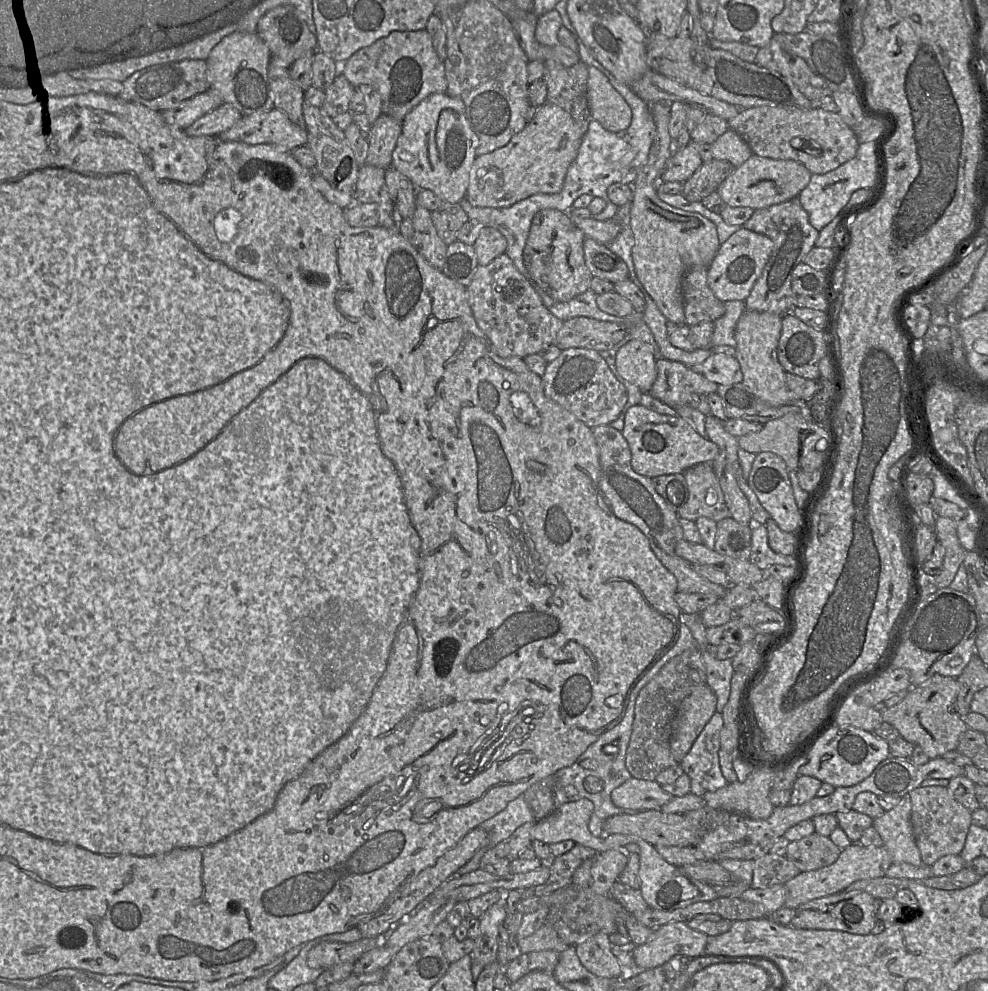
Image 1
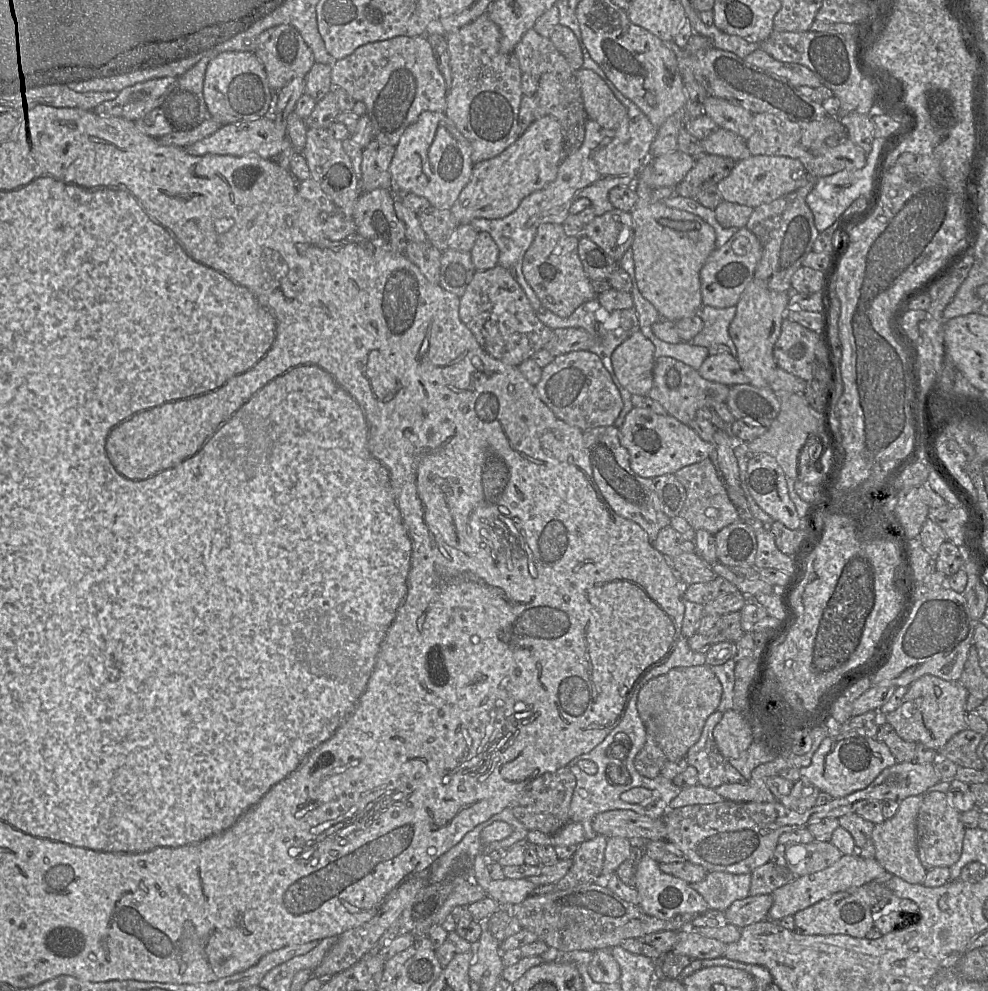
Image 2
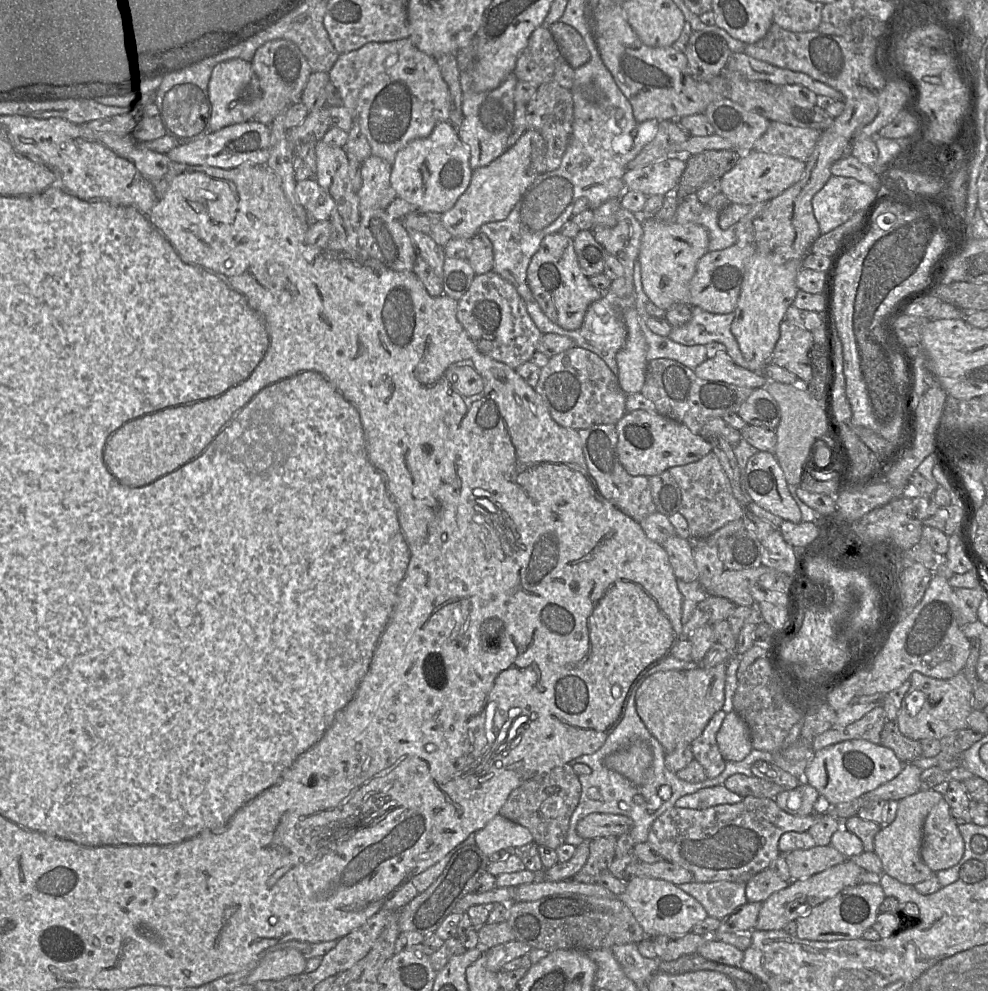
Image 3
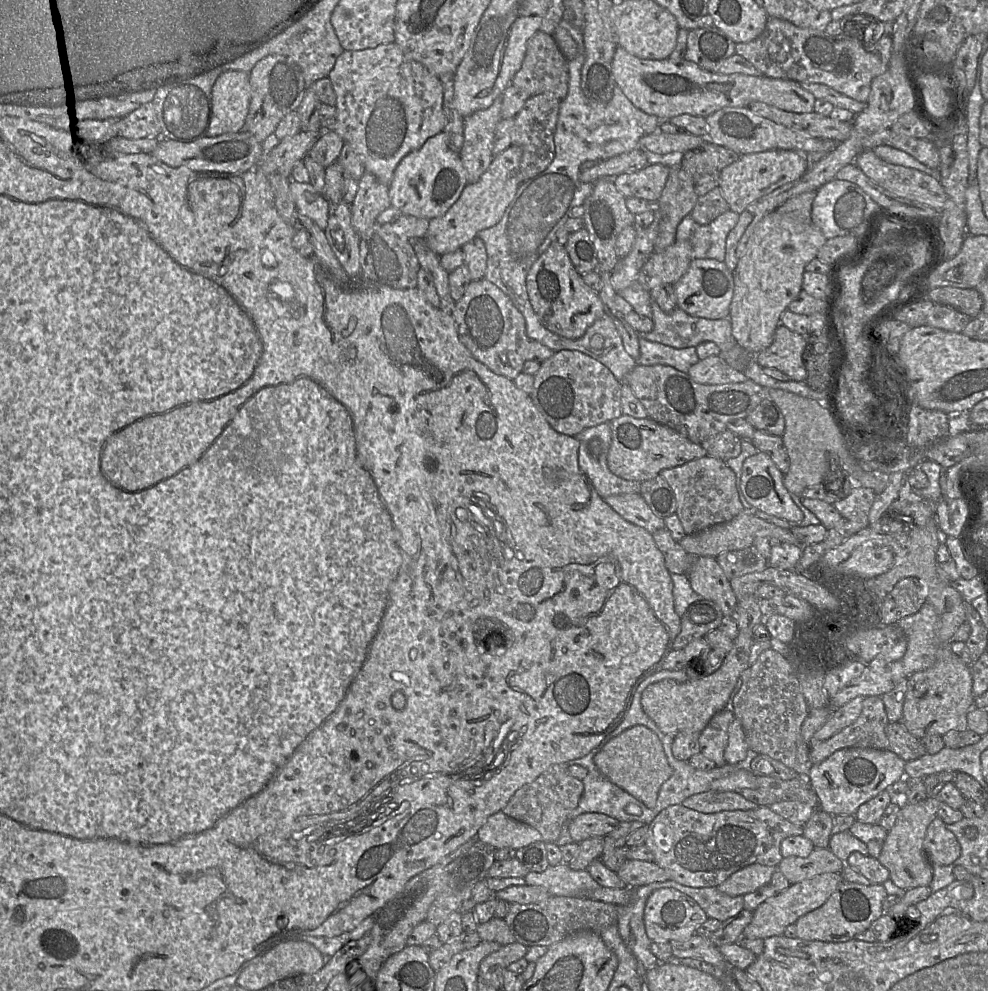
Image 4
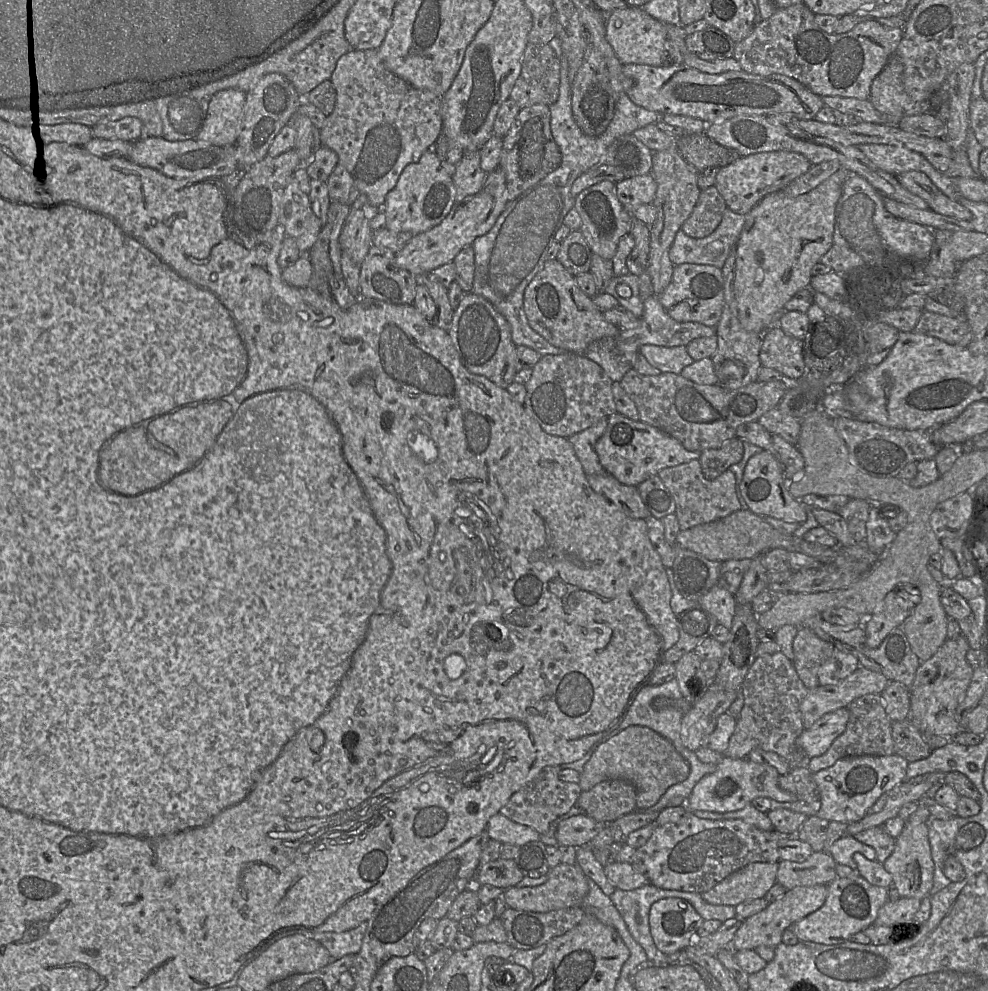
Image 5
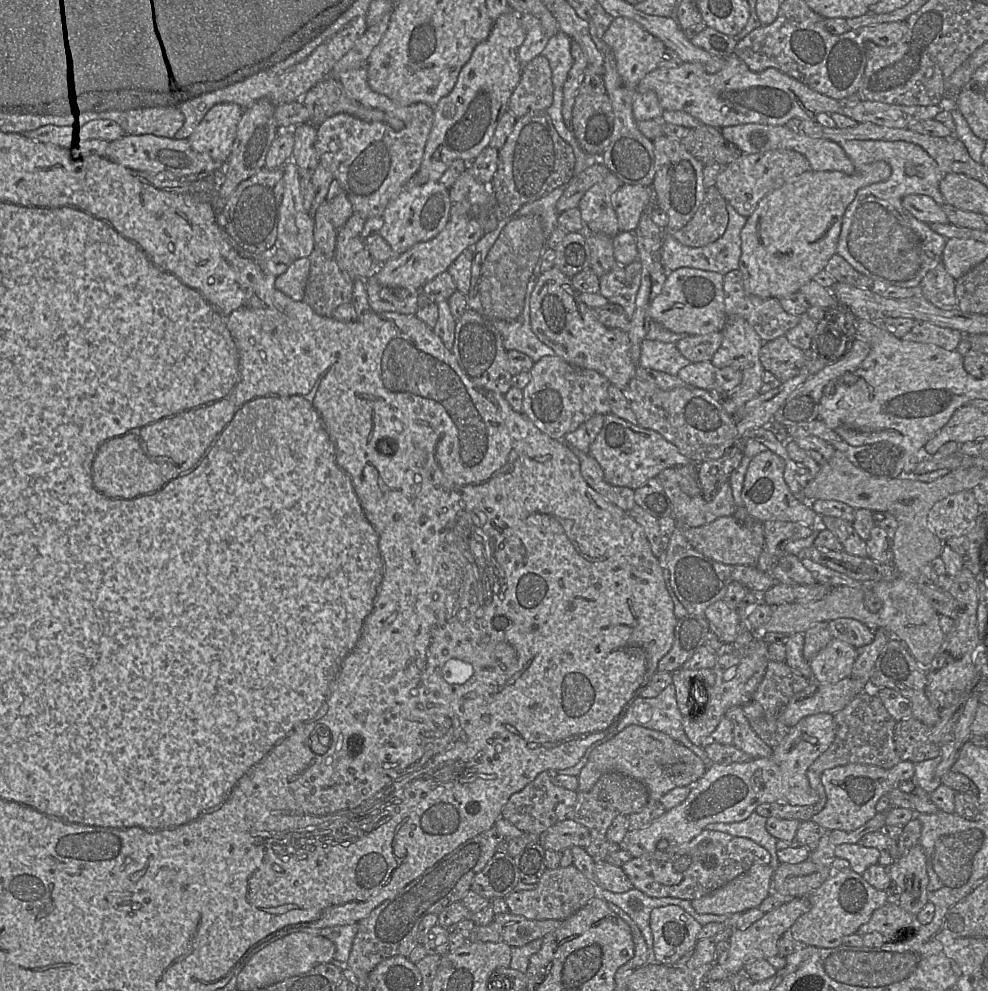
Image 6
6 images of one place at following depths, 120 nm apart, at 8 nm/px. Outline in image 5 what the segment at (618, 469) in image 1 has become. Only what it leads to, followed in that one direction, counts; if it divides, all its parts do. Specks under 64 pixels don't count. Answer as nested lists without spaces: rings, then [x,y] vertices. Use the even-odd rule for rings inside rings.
[[[608,417],[593,426],[568,437],[585,474],[607,473],[599,462],[595,451],[596,442],[603,436],[608,426]]]

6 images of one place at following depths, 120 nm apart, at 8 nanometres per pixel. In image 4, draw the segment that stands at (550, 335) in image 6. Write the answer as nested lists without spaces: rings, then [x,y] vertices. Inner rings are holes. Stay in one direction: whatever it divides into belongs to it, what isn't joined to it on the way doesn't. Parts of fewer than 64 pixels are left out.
[[[551,243],[534,262],[526,277],[531,306],[539,322],[550,332],[566,338],[581,338],[606,309],[597,292],[590,289],[575,270],[564,245]]]

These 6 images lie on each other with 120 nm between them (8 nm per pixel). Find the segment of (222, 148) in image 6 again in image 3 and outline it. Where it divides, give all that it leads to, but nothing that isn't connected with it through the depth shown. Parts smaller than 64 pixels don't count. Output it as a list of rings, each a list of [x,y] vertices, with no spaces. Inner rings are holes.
[[[232,59],[218,63],[212,70],[208,83],[210,103],[209,134],[224,127],[250,121],[260,109],[262,89],[251,62]]]

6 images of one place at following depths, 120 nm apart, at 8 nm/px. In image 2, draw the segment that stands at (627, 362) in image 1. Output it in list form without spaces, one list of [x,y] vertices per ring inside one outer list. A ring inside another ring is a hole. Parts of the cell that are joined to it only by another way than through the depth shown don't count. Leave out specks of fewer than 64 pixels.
[[[641,331],[623,341],[612,353],[614,372],[632,395],[648,396],[653,385],[655,347]]]

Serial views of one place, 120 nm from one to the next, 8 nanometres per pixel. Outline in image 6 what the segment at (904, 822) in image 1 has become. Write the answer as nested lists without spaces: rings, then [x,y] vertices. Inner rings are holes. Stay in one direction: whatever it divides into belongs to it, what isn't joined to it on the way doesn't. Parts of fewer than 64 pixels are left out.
[[[922,846],[912,847],[888,866],[887,871],[899,888],[899,905],[916,916],[928,902],[927,858]]]

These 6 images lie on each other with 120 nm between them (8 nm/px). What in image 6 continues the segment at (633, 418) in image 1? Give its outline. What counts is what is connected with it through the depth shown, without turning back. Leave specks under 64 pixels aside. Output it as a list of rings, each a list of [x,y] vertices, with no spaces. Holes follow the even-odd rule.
[[[613,414],[604,417],[604,424],[588,452],[600,465],[605,480],[613,486],[636,490],[663,470],[691,463],[677,447],[656,431],[631,424]]]

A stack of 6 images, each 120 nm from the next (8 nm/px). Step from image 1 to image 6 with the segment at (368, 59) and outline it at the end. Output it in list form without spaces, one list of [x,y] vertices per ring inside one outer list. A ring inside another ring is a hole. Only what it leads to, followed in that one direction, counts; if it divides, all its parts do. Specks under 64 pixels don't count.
[[[366,66],[341,74],[338,81],[347,94],[363,106],[383,111],[404,122],[403,129],[396,131],[382,122],[367,122],[349,114],[340,113],[317,125],[315,148],[319,156],[319,164],[329,170],[333,178],[338,181],[352,204],[353,212],[366,220],[383,216],[389,202],[409,183],[419,170],[426,142],[433,125],[434,107],[422,102],[403,106],[392,101],[387,96],[373,91],[368,83]]]

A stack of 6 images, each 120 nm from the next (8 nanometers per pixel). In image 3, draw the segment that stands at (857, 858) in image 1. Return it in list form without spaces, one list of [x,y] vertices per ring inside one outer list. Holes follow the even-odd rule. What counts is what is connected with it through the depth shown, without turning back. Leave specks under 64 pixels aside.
[[[851,859],[830,867],[808,878],[791,880],[790,884],[771,894],[761,906],[755,929],[762,931],[781,930],[791,922],[808,913],[813,907],[837,895],[843,889],[859,882],[859,876],[864,870]]]

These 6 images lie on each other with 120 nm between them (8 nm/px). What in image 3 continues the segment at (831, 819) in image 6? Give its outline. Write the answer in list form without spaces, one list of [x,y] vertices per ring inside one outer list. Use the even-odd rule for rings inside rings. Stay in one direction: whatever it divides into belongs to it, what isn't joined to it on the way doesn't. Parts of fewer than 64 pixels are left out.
[[[863,739],[846,740],[814,752],[804,771],[804,781],[835,806],[850,802],[892,780],[903,766],[890,748]]]

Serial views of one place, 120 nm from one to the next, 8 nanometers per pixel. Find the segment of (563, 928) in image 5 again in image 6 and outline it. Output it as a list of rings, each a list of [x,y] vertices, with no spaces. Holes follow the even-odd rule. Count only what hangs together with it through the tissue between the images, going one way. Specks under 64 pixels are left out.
[[[510,912],[496,914],[494,924],[501,941],[510,947],[521,947],[561,926],[563,920],[530,920]]]

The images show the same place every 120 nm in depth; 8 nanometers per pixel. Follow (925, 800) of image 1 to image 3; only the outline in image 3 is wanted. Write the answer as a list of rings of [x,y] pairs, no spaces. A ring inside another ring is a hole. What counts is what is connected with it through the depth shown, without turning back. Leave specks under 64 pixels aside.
[[[943,798],[927,815],[923,825],[920,857],[933,872],[956,865],[964,854],[964,840]]]

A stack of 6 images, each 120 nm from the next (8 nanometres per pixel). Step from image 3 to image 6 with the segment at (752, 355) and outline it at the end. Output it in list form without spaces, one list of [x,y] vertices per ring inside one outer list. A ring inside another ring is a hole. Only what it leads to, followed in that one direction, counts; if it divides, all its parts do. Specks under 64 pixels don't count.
[[[884,161],[868,164],[852,175],[810,169],[764,196],[740,233],[738,270],[745,292],[761,298],[781,298],[799,291],[836,253],[843,215],[857,191],[887,180],[891,172]]]

